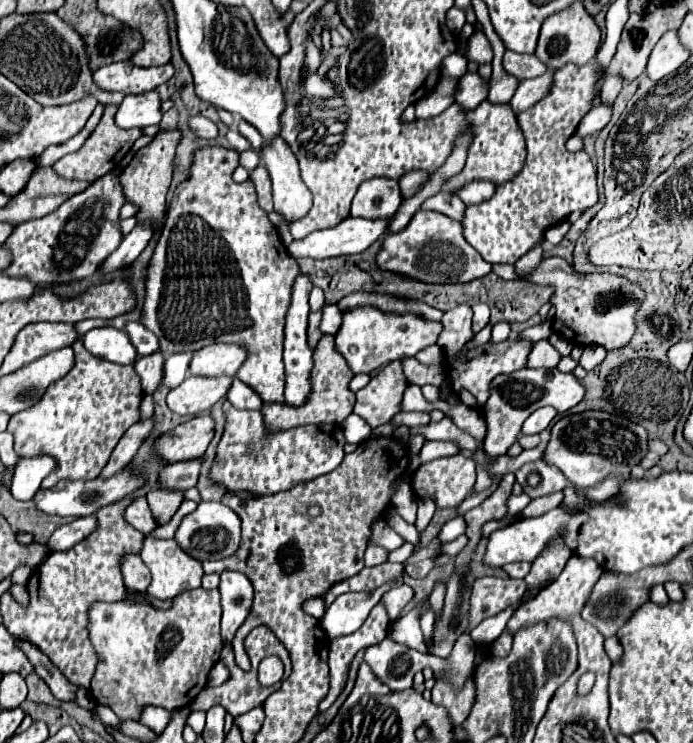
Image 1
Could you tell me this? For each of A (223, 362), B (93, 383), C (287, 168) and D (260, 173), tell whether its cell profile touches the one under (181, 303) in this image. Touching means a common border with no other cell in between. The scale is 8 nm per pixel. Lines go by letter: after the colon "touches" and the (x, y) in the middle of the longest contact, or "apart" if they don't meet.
A: touches (227, 342)
B: apart
C: touches (280, 237)
D: touches (256, 197)

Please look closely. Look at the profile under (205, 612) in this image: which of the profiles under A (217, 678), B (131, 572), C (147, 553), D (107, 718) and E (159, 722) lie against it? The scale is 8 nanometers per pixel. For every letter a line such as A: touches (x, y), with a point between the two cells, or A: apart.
A: touches (209, 672)
B: touches (137, 591)
C: touches (185, 591)
D: touches (110, 709)
E: touches (152, 705)

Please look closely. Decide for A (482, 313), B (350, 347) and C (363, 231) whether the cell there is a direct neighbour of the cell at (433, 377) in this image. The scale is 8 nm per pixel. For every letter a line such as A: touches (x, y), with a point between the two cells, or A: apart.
A: apart
B: touches (406, 356)
C: apart

